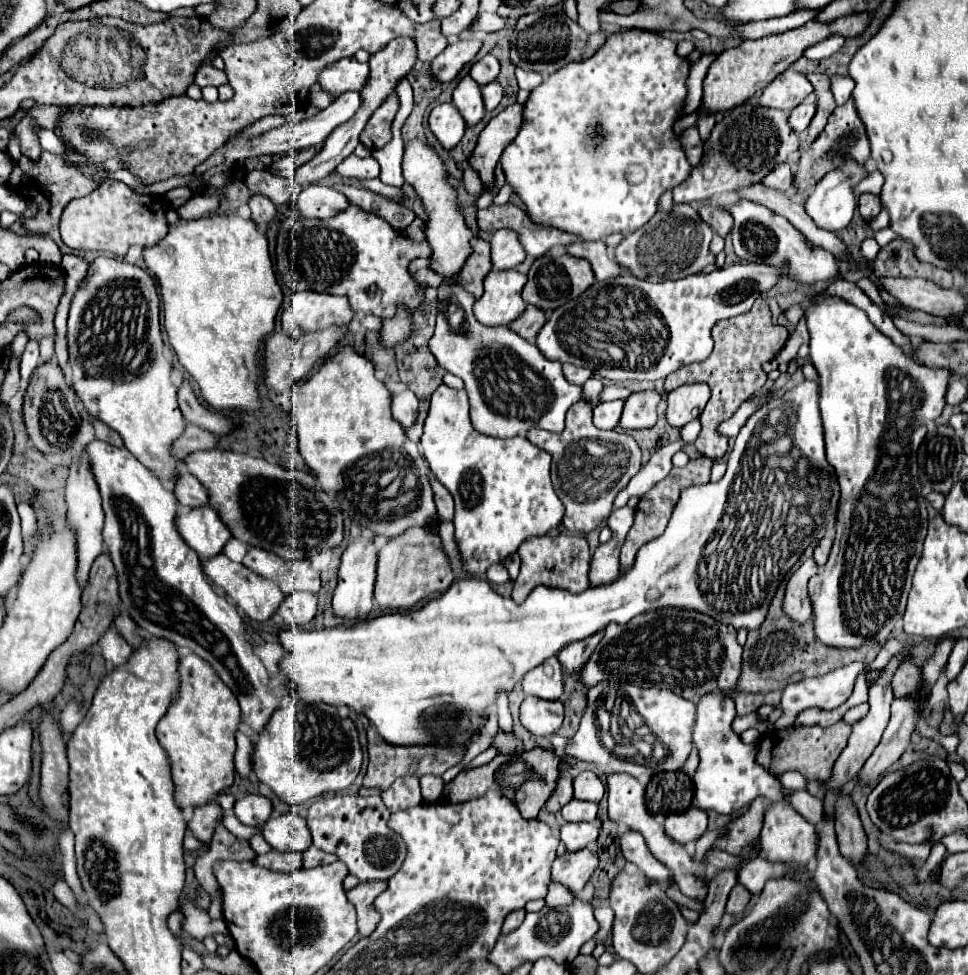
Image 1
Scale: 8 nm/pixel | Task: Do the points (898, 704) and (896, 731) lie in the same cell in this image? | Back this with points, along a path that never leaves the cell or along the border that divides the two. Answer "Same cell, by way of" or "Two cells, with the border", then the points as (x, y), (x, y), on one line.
Same cell, by way of (898, 718)

